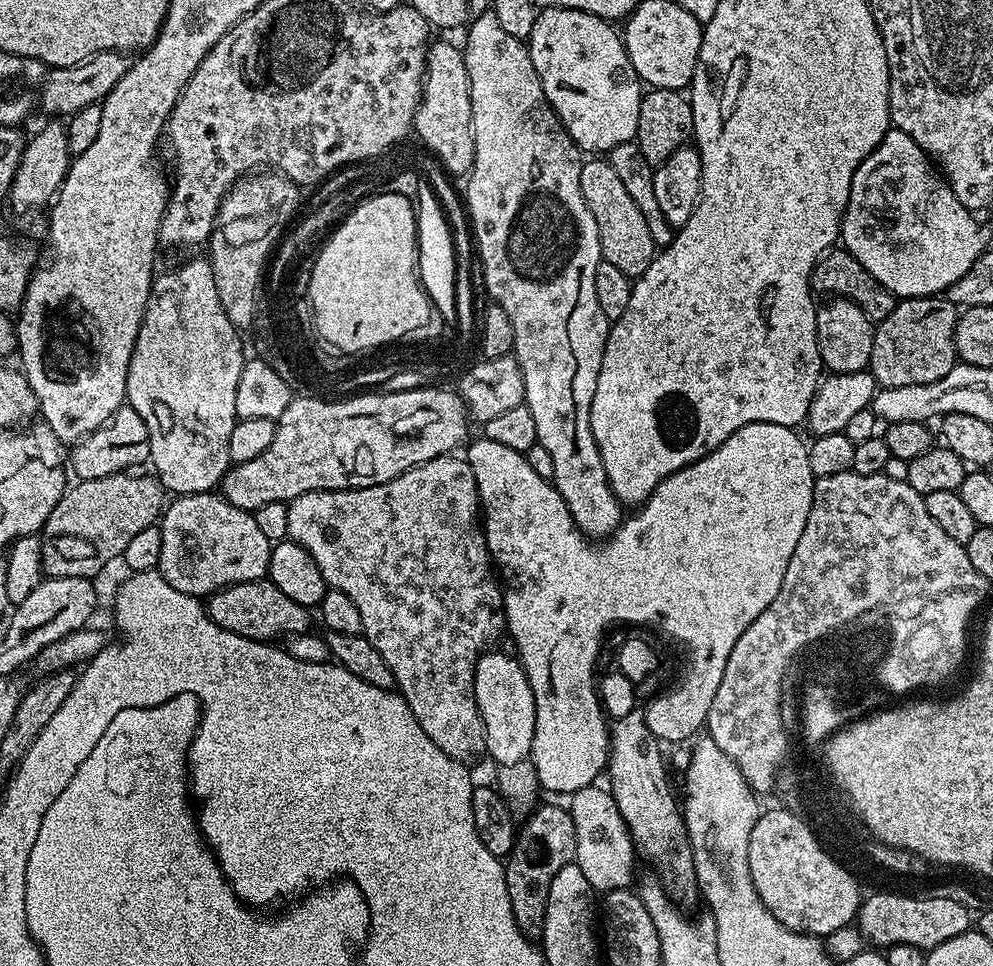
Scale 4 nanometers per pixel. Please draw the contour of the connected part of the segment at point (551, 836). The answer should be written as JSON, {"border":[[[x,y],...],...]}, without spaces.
{"border":[[[544,804],[532,808],[516,834],[510,854],[503,861],[506,874],[506,894],[510,894],[510,906],[514,910],[514,922],[518,930],[529,938],[540,938],[546,922],[546,898],[550,894],[550,882],[562,866],[573,863],[576,858],[576,835],[574,818],[567,807]]]}

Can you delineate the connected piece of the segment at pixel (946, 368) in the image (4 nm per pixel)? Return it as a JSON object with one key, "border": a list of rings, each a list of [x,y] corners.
{"border":[[[943,295],[897,299],[894,310],[886,319],[875,325],[870,350],[870,369],[880,388],[936,383],[958,363],[955,344],[955,328],[958,319],[957,305],[951,304]]]}

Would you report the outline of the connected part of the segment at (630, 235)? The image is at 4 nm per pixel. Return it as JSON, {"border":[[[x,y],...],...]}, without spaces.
{"border":[[[588,158],[581,163],[582,198],[586,198],[586,206],[590,206],[590,214],[594,214],[594,222],[598,222],[598,238],[600,239],[600,255],[603,263],[618,266],[622,274],[633,278],[641,276],[650,266],[657,254],[656,243],[650,234],[650,226],[646,226],[646,218],[642,210],[638,210],[638,202],[630,198],[622,178],[610,166],[607,159]]]}

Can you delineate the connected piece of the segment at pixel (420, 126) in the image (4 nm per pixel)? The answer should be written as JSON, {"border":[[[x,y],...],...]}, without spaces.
{"border":[[[433,39],[429,43],[424,70],[424,90],[420,98],[420,106],[416,110],[414,132],[415,135],[420,135],[421,142],[428,147],[425,149],[440,162],[446,173],[453,177],[464,178],[471,172],[474,162],[474,130],[470,106],[470,78],[466,74],[463,51],[457,45],[455,48],[448,40]]]}

